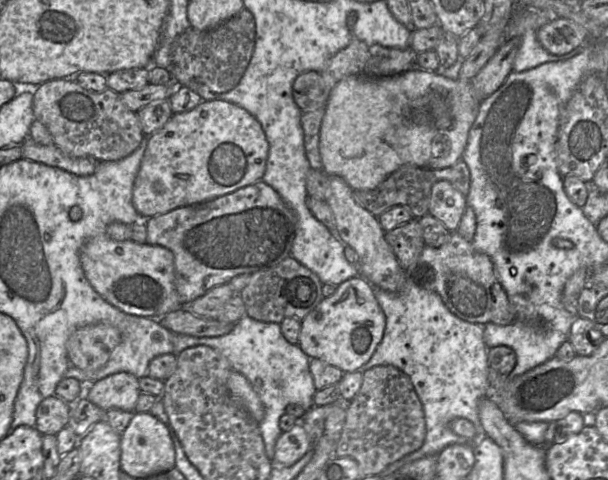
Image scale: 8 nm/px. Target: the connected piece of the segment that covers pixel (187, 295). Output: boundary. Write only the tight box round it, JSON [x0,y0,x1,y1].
[143,180,297,307]

